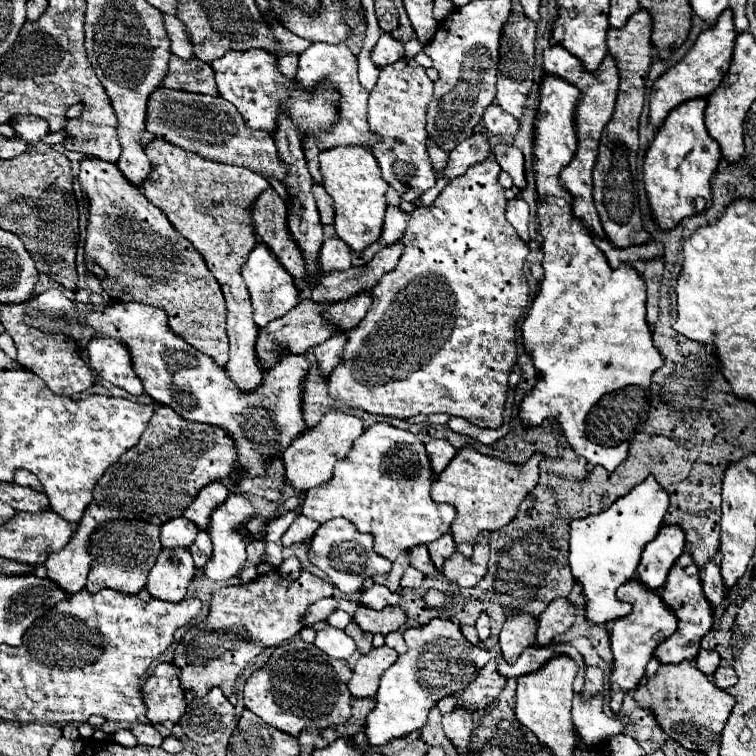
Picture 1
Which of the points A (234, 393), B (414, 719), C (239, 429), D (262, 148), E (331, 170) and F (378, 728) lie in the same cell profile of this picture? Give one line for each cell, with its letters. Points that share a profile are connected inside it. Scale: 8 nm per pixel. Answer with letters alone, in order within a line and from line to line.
A C
B F
D
E

